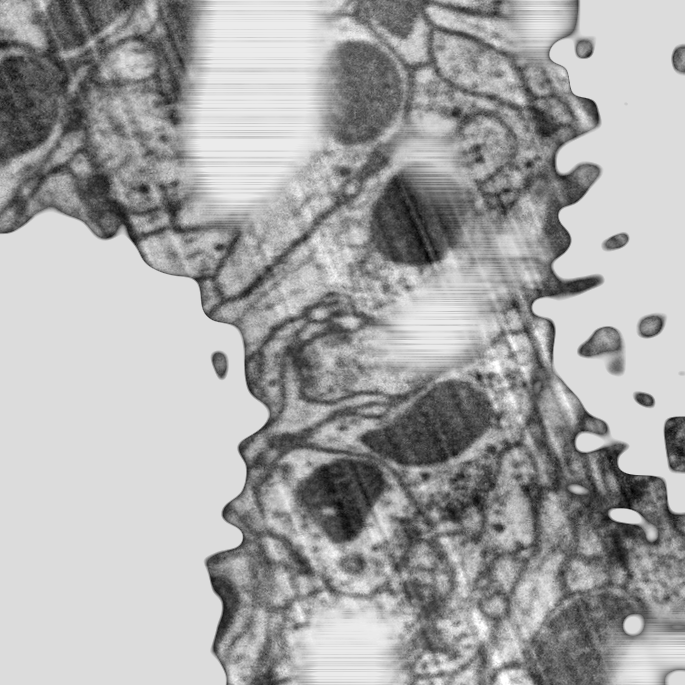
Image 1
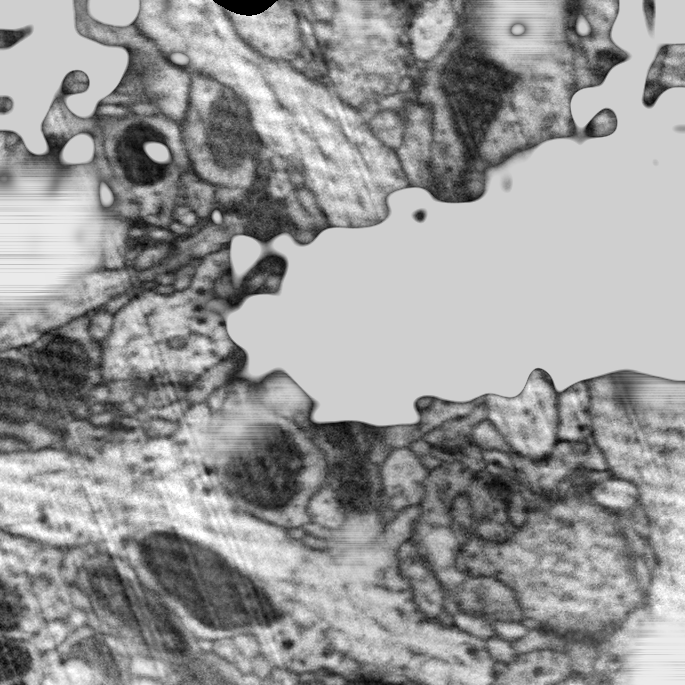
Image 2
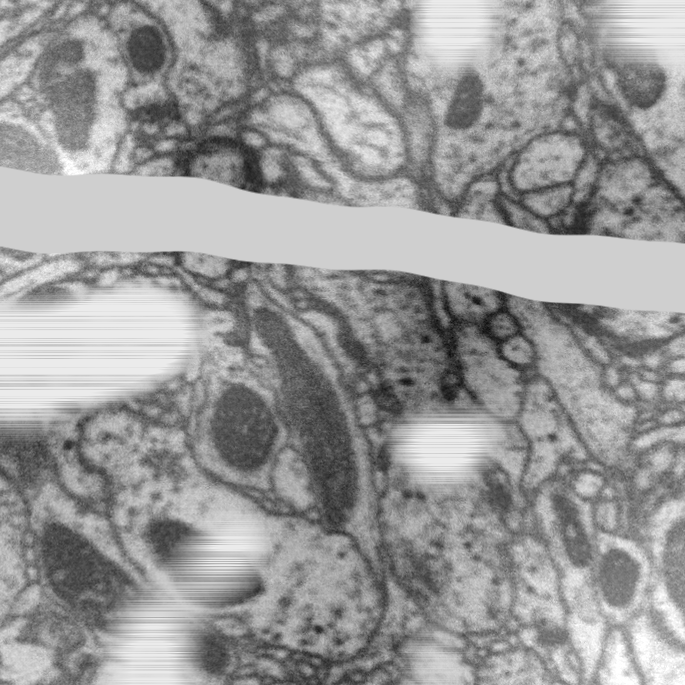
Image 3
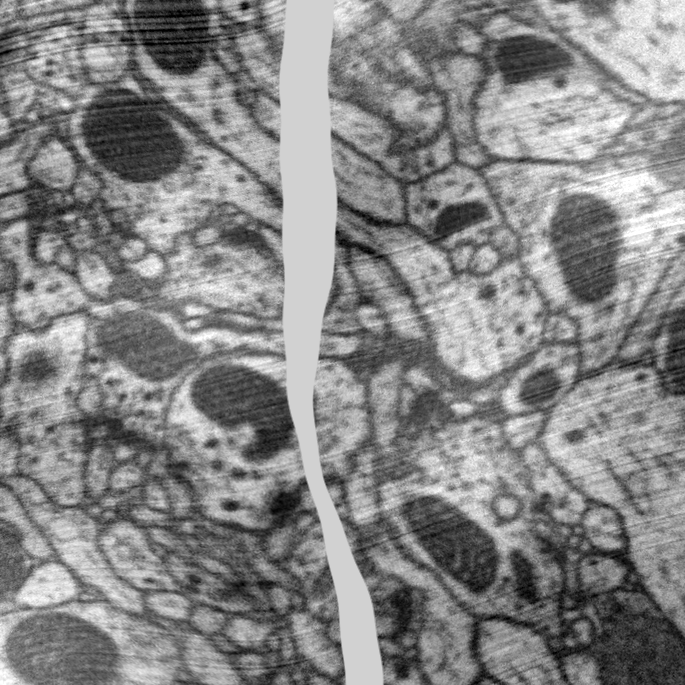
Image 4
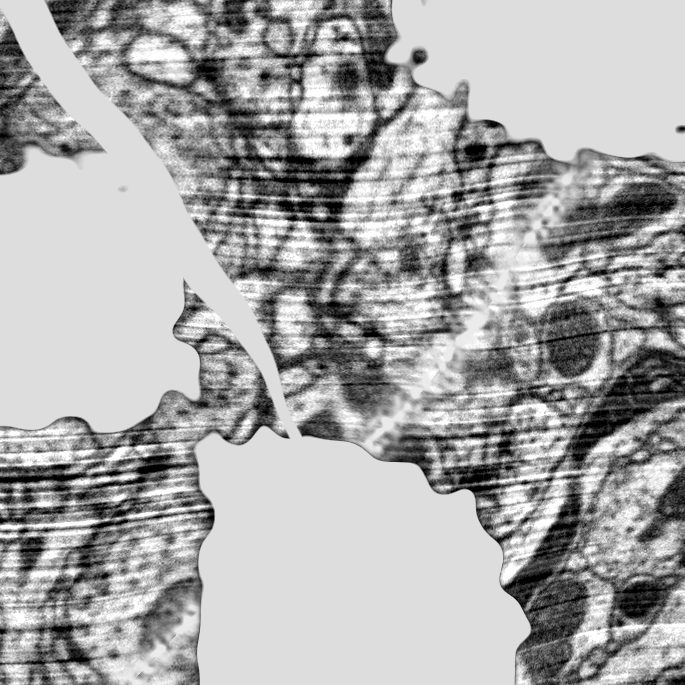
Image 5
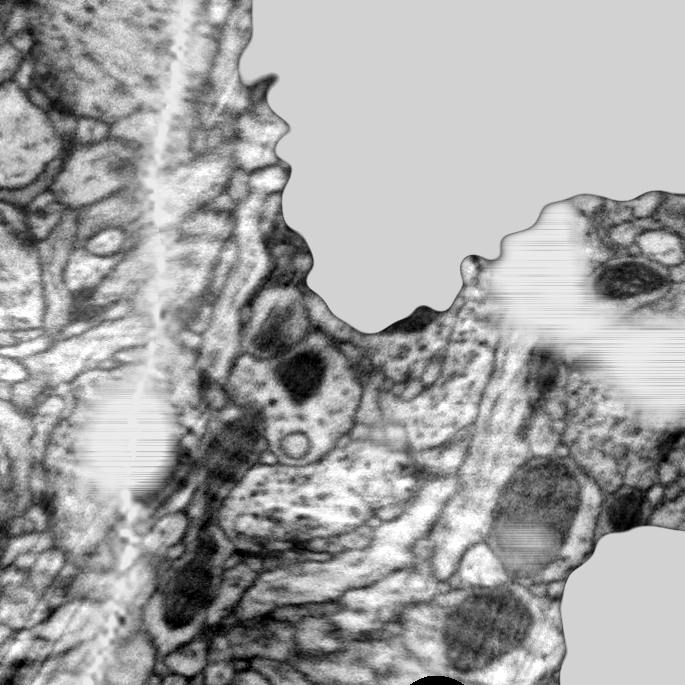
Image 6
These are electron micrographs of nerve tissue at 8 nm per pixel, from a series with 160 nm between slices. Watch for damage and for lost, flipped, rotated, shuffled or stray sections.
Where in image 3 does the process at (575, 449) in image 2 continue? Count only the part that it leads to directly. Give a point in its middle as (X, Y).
(504, 443)

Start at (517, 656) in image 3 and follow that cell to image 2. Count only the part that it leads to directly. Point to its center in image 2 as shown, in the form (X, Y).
(526, 681)

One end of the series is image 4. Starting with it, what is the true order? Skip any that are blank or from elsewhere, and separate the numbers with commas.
4, 1, 6, 5, 3, 2

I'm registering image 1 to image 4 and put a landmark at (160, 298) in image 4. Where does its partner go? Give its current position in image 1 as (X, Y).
(419, 383)

